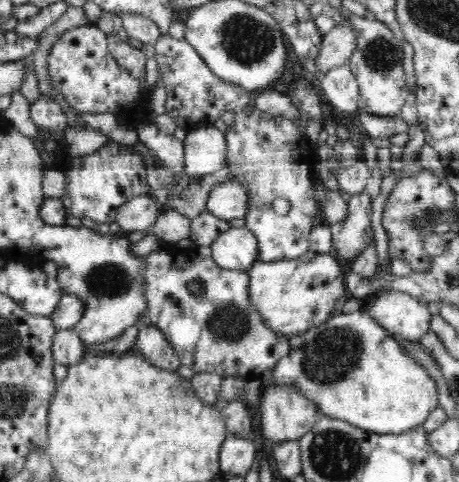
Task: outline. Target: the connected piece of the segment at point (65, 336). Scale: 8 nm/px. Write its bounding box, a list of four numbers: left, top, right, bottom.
[51,329,86,367]

